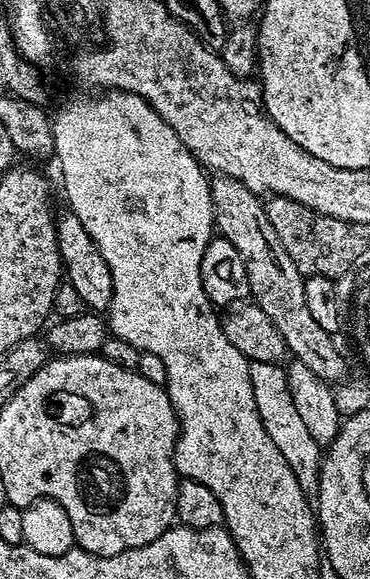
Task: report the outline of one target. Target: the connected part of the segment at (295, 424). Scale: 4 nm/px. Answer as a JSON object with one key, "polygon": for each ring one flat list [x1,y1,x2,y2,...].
{"polygon":[[257,362,251,364,249,378,253,386,253,402,257,402,257,414,261,414,265,434,273,438,273,446,281,450,281,458,285,458,285,462,289,462,289,470,297,474,297,482,303,493,309,498,314,497,319,490,321,446,309,435,301,414,297,414,297,405,294,404,293,394,289,390,286,371,277,364]]}

